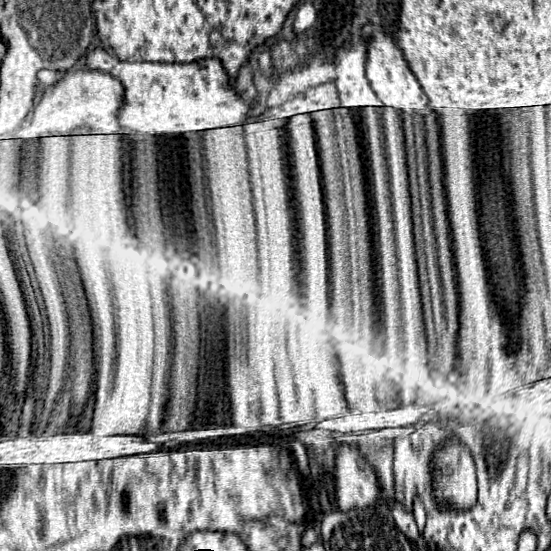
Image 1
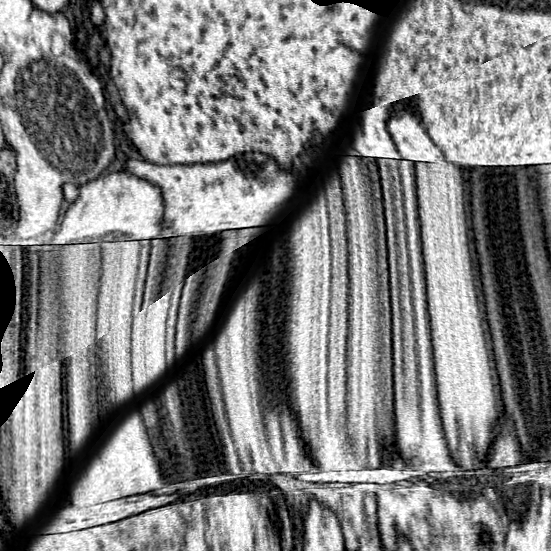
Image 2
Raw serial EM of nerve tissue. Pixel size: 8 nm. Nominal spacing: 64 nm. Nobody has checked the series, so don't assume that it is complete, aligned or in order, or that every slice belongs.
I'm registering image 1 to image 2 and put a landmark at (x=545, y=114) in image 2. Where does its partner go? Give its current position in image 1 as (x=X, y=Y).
(x=531, y=74)

